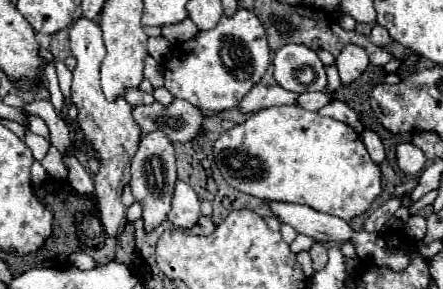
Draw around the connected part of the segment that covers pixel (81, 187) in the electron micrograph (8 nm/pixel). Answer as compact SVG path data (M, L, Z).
M63 155L63 165L67 167L69 175L69 183L71 187L77 191L77 193L83 193L83 195L89 195L93 197L93 181L91 181L91 175L85 171L85 167L77 161L75 155Z

